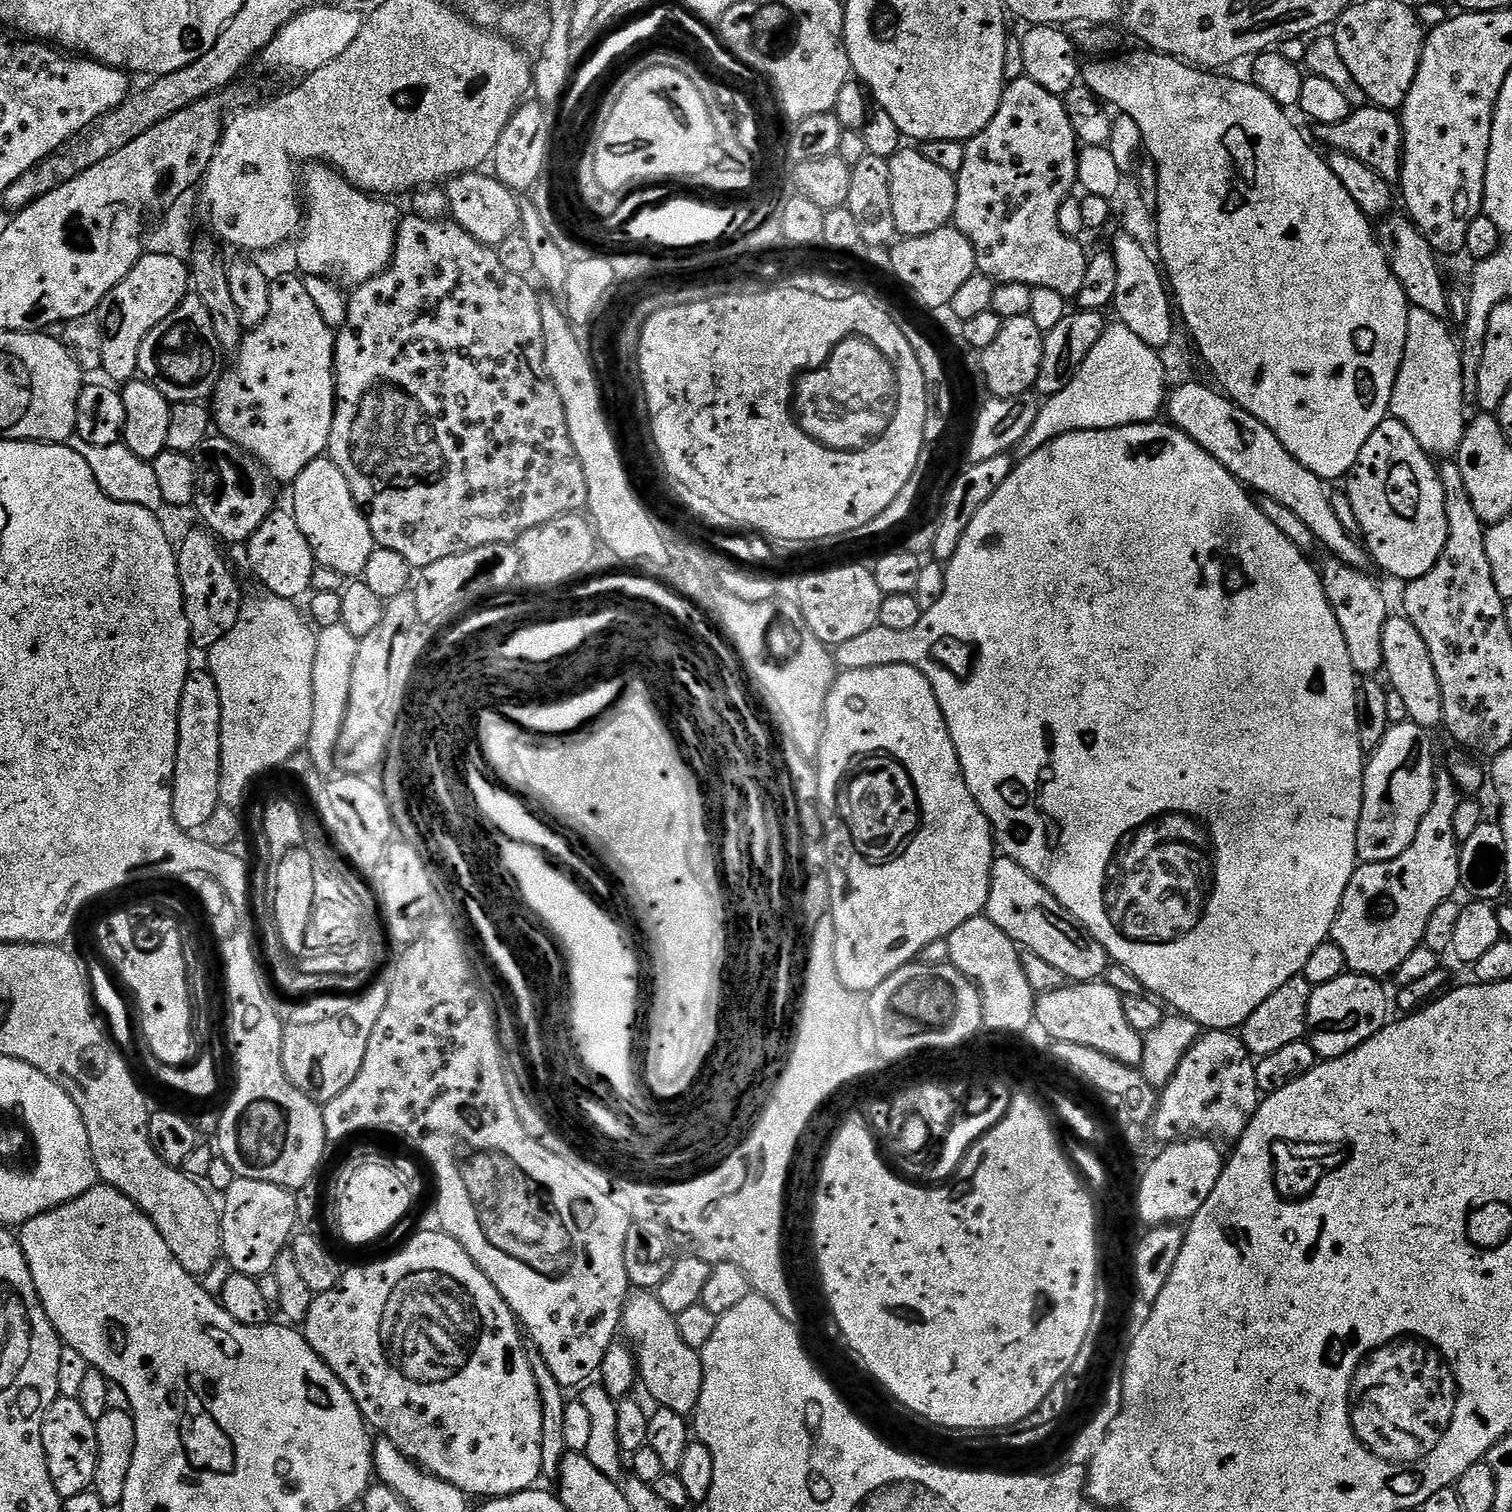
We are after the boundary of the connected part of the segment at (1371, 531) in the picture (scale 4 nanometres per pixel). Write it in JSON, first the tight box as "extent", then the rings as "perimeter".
{"extent":[1346,418,1448,582],"perimeter":[[[1389,418],[1380,423],[1370,438],[1366,438],[1366,446],[1362,446],[1358,462],[1354,462],[1352,471],[1346,477],[1346,491],[1361,526],[1362,543],[1367,555],[1376,559],[1382,571],[1397,576],[1401,582],[1430,574],[1448,541],[1446,498],[1437,465],[1432,463],[1433,457],[1418,446],[1418,438],[1414,438],[1402,422]]]}

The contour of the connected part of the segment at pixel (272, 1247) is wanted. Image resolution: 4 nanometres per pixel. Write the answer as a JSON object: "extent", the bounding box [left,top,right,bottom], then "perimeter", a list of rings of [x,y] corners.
{"extent":[220,1178,298,1278],"perimeter":[[[236,1178],[225,1190],[220,1212],[220,1247],[232,1271],[259,1278],[275,1269],[272,1267],[280,1251],[289,1247],[298,1228],[296,1199],[286,1188],[260,1179]]]}

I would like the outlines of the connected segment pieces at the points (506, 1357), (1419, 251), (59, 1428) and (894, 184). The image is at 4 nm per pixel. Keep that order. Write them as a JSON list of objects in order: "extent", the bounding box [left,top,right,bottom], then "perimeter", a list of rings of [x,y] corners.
[{"extent":[302,1230,542,1498],"perimeter":[[[443,1230],[435,1231],[418,1233],[401,1252],[396,1252],[385,1260],[376,1260],[373,1264],[362,1265],[361,1268],[345,1267],[334,1287],[313,1295],[312,1305],[308,1307],[308,1313],[302,1322],[304,1337],[308,1339],[310,1347],[324,1359],[326,1366],[334,1370],[342,1386],[350,1390],[369,1429],[377,1433],[380,1431],[379,1435],[389,1440],[407,1460],[420,1465],[432,1476],[458,1486],[458,1490],[462,1490],[469,1498],[499,1498],[512,1496],[516,1492],[527,1492],[535,1485],[532,1483],[542,1476],[542,1402],[524,1349],[526,1340],[522,1335],[521,1325],[502,1294],[498,1294],[494,1282],[490,1282],[490,1278],[486,1278],[486,1274],[478,1270],[474,1258],[470,1258],[470,1254],[462,1250],[462,1246],[453,1236],[446,1235]]]},{"extent":[1378,214,1448,318],"perimeter":[[[1388,214],[1379,221],[1378,239],[1384,257],[1388,259],[1394,278],[1402,286],[1409,305],[1426,310],[1426,314],[1444,318],[1448,312],[1448,288],[1444,285],[1444,276],[1440,273],[1438,253],[1429,246],[1426,238],[1416,229],[1416,224],[1407,214]]]},{"extent":[42,1395,98,1498],"perimeter":[[[59,1395],[53,1404],[48,1405],[42,1422],[42,1446],[46,1450],[54,1490],[58,1490],[61,1498],[82,1494],[95,1485],[98,1466],[96,1422],[86,1418],[86,1410],[82,1410],[79,1399]]]},{"extent":[888,147,956,237],"perimeter":[[[901,147],[888,157],[890,166],[890,198],[894,198],[894,222],[901,237],[930,234],[949,227],[956,214],[956,177],[934,166],[915,147]]]}]

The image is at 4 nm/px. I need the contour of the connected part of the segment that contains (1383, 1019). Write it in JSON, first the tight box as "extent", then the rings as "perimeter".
{"extent":[1308,974,1390,1060],"perimeter":[[[1345,974],[1334,978],[1334,982],[1313,987],[1308,1007],[1308,1032],[1312,1048],[1320,1060],[1333,1060],[1350,1054],[1389,1023],[1390,996],[1384,993],[1380,984],[1383,983],[1375,976]]]}

